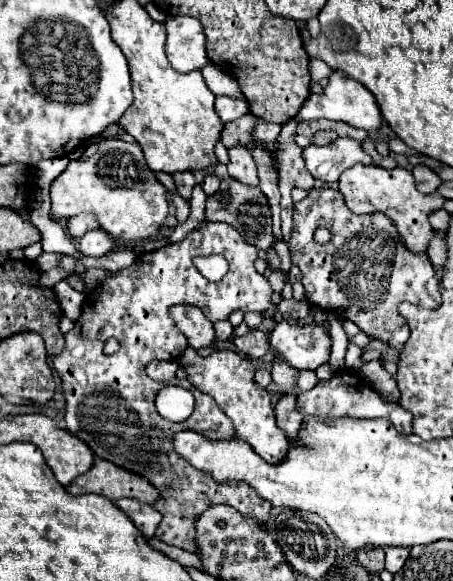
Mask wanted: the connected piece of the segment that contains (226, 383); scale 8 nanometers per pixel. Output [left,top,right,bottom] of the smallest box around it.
[178,348,290,464]

